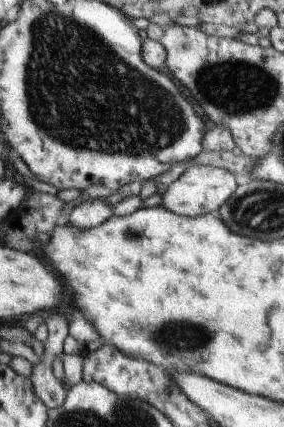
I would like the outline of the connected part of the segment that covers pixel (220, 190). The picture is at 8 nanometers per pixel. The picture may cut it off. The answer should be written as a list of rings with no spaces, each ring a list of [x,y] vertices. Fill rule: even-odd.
[[[212,165],[191,166],[168,186],[161,198],[162,206],[179,216],[215,214],[237,192],[237,187],[235,175],[231,171]]]

